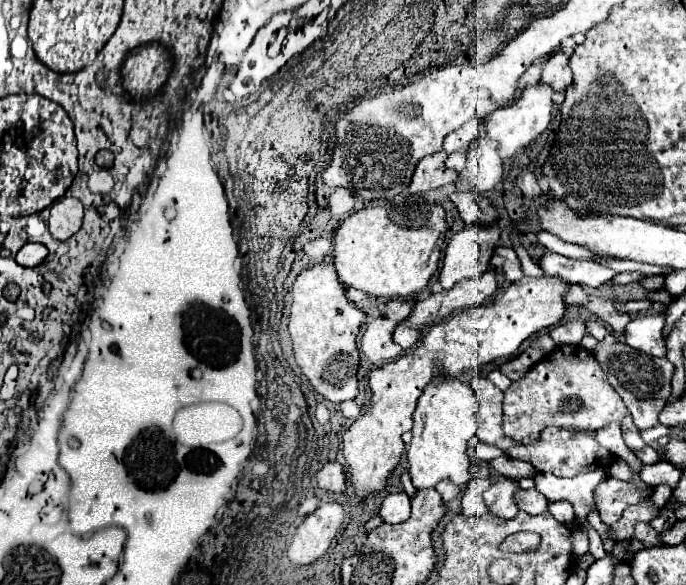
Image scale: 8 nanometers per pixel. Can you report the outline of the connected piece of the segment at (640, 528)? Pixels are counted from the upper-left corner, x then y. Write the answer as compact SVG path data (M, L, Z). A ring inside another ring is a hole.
M637 523L633 537L639 539L645 547L659 547L659 545L663 545L663 541L659 539L659 531L655 531L647 523Z

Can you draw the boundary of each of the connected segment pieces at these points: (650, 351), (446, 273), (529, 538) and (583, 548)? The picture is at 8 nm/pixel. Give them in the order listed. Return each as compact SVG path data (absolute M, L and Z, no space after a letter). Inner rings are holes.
M647 315L637 317L627 323L625 343L653 357L665 357L667 347L663 339L665 317L663 315Z
M465 227L447 245L439 283L451 289L455 283L481 275L490 265L495 245L499 241L499 227Z
M515 533L501 543L501 551L513 551L513 553L535 551L537 545L539 545L539 537L535 533Z
M579 529L579 531L573 531L573 553L577 557L585 555L589 549L589 537L587 537L587 531Z

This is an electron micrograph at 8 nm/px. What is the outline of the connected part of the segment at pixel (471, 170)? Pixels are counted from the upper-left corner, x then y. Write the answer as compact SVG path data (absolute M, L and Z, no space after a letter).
M489 115L479 120L481 129L479 129L477 141L469 151L469 161L467 161L469 185L479 195L491 193L503 177L503 167L501 167L499 155L495 153L495 143L487 143L484 127L488 118Z

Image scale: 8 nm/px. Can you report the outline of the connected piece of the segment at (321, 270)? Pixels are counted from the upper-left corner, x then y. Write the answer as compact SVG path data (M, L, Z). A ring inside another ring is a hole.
M333 259L303 269L293 283L293 305L289 317L293 355L303 375L311 381L313 389L331 403L343 403L357 397L359 349L355 345L355 339L363 321L367 319L367 315L347 299L345 289L347 287L335 273ZM297 311L311 311L311 319L293 319Z

